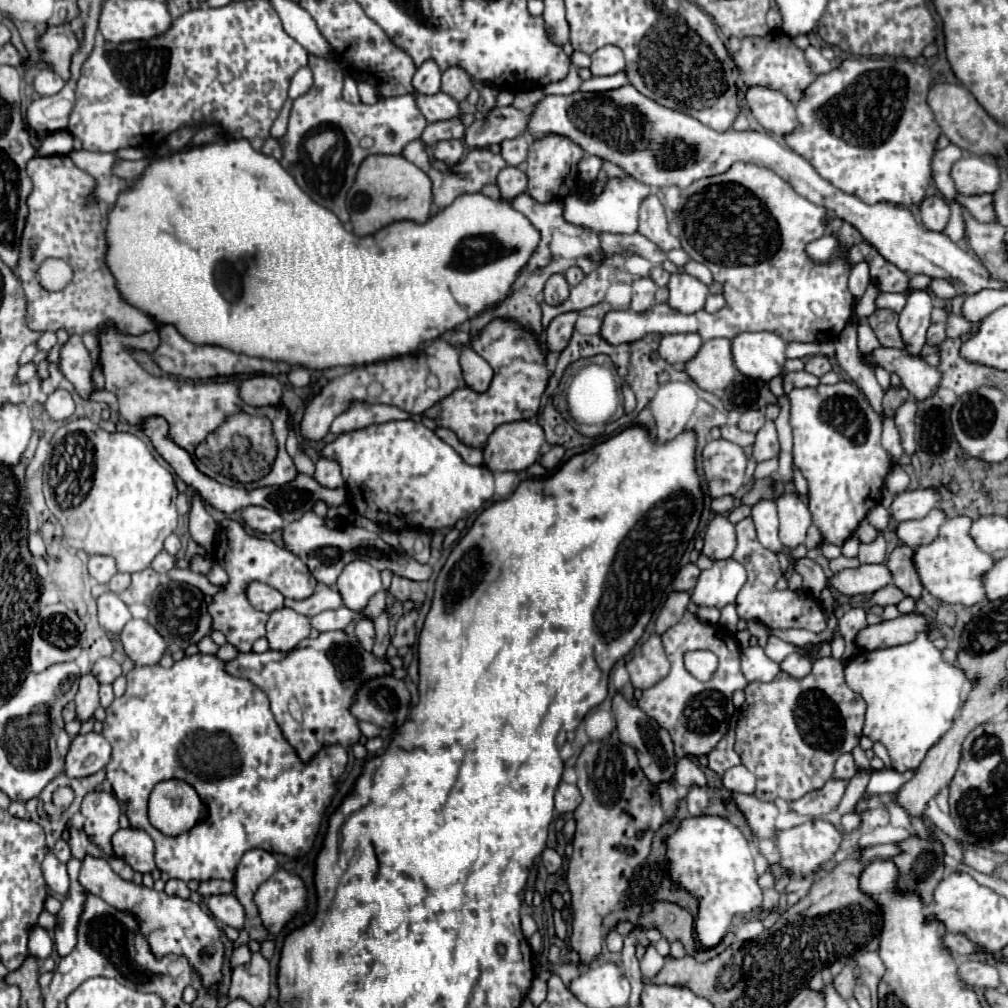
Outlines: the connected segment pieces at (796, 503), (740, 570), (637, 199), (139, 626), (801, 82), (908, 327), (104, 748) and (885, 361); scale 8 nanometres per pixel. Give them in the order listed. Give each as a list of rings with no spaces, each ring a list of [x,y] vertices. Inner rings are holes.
[[[783,494],[777,498],[779,508],[779,540],[787,550],[803,544],[807,528],[813,524],[809,506],[797,494]]]
[[[717,560],[709,570],[703,570],[699,574],[691,600],[697,606],[715,606],[721,610],[723,606],[735,602],[745,582],[747,570],[737,560]]]
[[[631,176],[625,178],[609,178],[605,184],[605,190],[601,190],[601,194],[593,194],[593,190],[585,184],[579,184],[577,192],[569,194],[563,204],[565,204],[565,220],[581,226],[581,228],[589,228],[597,234],[601,232],[611,232],[611,234],[633,234],[637,232],[639,226],[639,206],[641,202],[651,194],[651,188],[643,182],[637,182]]]
[[[129,620],[121,630],[121,644],[137,666],[157,664],[167,646],[147,620]]]
[[[769,32],[763,38],[743,38],[739,52],[733,54],[737,68],[741,70],[741,80],[745,86],[765,86],[771,90],[783,92],[791,102],[799,102],[801,94],[807,90],[809,82],[813,82],[815,74],[809,70],[803,50],[799,50],[789,36],[783,32]]]
[[[927,290],[909,292],[907,306],[899,314],[899,332],[909,354],[921,354],[923,346],[927,344],[931,308],[931,294]]]
[[[89,732],[73,736],[67,760],[65,774],[69,778],[85,778],[103,770],[111,760],[111,744],[103,734]]]
[[[879,346],[877,350],[863,354],[863,358],[869,364],[881,366],[891,374],[897,374],[903,386],[909,390],[909,394],[915,396],[915,400],[929,398],[937,390],[937,384],[941,380],[937,368],[931,368],[921,358],[913,358],[897,348]]]

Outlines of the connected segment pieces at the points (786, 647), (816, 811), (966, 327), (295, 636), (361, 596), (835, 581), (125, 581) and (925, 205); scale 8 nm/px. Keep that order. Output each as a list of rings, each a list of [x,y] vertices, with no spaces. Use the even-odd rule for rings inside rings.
[[[769,636],[767,646],[765,646],[765,654],[767,654],[773,662],[781,662],[785,656],[793,654],[795,650],[797,650],[797,646],[789,644],[789,642],[783,642],[783,640],[775,638],[775,636]]]
[[[829,780],[821,790],[813,790],[809,794],[805,794],[803,798],[789,802],[789,806],[799,816],[823,818],[837,808],[837,804],[843,796],[845,784],[847,782],[843,782],[843,780]]]
[[[955,314],[947,316],[947,336],[955,338],[955,336],[961,336],[961,334],[969,332],[971,328],[973,328],[973,324],[969,324],[963,316],[955,316]]]
[[[281,608],[269,616],[265,638],[269,640],[271,650],[289,652],[297,648],[297,644],[305,640],[309,632],[311,632],[311,626],[307,616],[301,616],[291,608]]]
[[[359,560],[351,562],[343,568],[335,586],[343,598],[343,606],[347,606],[349,610],[355,610],[355,612],[361,612],[369,604],[373,594],[383,588],[379,570],[375,570],[367,562],[359,562]]]
[[[861,564],[859,568],[841,570],[829,578],[829,586],[845,596],[869,596],[887,584],[891,584],[891,574],[885,564]]]
[[[119,572],[119,574],[115,574],[111,580],[109,580],[109,590],[113,590],[113,592],[123,592],[123,590],[127,590],[129,588],[129,584],[131,584],[131,576],[129,574],[125,574],[125,572]]]
[[[925,198],[921,202],[921,220],[927,230],[943,232],[949,222],[949,206],[943,198]]]

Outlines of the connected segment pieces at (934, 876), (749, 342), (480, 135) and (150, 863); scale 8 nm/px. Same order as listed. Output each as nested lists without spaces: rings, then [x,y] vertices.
[[[913,834],[897,842],[897,846],[901,854],[891,858],[899,870],[897,888],[903,894],[917,894],[923,900],[923,904],[931,904],[933,890],[945,874],[943,844],[933,834],[929,834],[927,838]]]
[[[741,332],[731,340],[735,368],[763,382],[777,376],[785,362],[785,342],[773,332]]]
[[[513,106],[493,108],[487,116],[477,118],[465,130],[465,144],[469,148],[489,148],[493,144],[501,144],[507,138],[515,138],[527,132],[529,112],[517,110]]]
[[[117,830],[111,840],[113,846],[113,856],[123,858],[135,872],[147,874],[155,870],[155,860],[153,860],[153,840],[147,832],[143,830]]]

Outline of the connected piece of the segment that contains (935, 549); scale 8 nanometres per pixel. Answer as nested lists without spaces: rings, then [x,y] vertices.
[[[949,518],[941,526],[939,536],[933,542],[915,548],[913,554],[913,564],[917,566],[917,576],[921,578],[923,588],[945,604],[973,606],[985,598],[981,576],[993,566],[995,560],[975,546],[973,538],[969,536],[969,526],[971,518]]]

